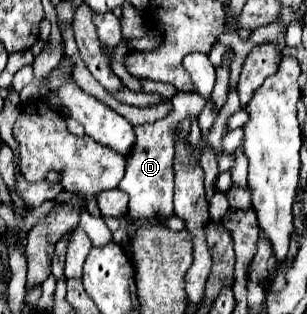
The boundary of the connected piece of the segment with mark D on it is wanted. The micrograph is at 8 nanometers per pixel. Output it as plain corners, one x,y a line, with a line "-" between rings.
177,92
177,96
171,100
173,110
153,122
153,124
141,124
135,126
137,142
133,146
131,156
127,158
125,178
119,182
119,188
129,194
129,216
133,220
137,218
169,218
173,216
173,156
175,156
175,142
173,142
173,126
177,126
183,118
195,118
207,104
205,98
199,94
185,94

